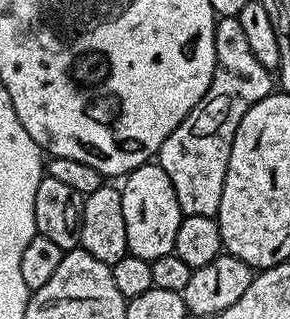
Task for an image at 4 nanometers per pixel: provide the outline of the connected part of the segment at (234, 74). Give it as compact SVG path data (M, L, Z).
M235 16L217 19L214 54L214 74L203 100L196 103L190 114L186 114L186 118L166 138L166 142L162 142L158 153L159 166L166 170L170 186L174 186L181 213L198 218L219 217L222 186L226 182L234 134L246 110L274 92L273 73L268 72L258 58L254 58L246 42L246 33L242 31L242 22L238 22Z

